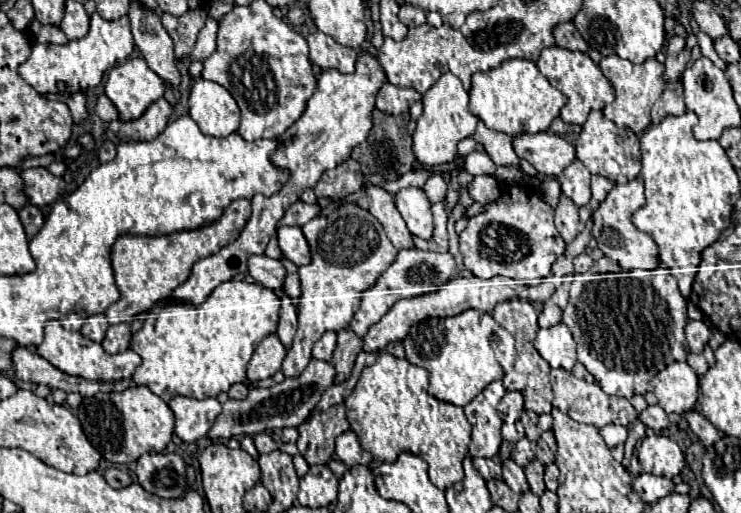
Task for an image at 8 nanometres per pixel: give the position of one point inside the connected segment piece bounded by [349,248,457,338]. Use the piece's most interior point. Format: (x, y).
(414, 272)

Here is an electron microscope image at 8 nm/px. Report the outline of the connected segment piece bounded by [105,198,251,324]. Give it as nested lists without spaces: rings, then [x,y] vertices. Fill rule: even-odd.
[[[235,200],[231,206],[223,212],[223,216],[209,224],[201,226],[197,230],[185,230],[175,232],[169,236],[121,236],[113,244],[111,262],[113,272],[117,280],[117,288],[121,292],[121,300],[111,304],[105,312],[109,324],[119,322],[131,322],[133,316],[139,312],[147,312],[155,306],[155,302],[167,298],[179,284],[183,284],[193,268],[193,262],[207,258],[211,254],[217,254],[223,246],[235,242],[245,228],[247,220],[251,216],[251,202],[249,200]]]

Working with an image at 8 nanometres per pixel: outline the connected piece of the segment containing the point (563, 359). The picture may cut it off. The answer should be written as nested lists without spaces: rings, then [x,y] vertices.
[[[561,322],[551,328],[541,328],[533,340],[537,352],[551,368],[563,368],[567,372],[575,366],[575,340],[569,328]]]

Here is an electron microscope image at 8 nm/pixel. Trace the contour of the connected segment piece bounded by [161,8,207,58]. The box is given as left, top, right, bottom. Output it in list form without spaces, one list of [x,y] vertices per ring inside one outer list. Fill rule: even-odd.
[[[203,8],[191,10],[189,14],[183,14],[183,16],[171,16],[171,14],[161,16],[161,22],[175,44],[177,58],[183,58],[189,54],[201,26],[205,24],[205,18],[207,18],[207,12]]]

